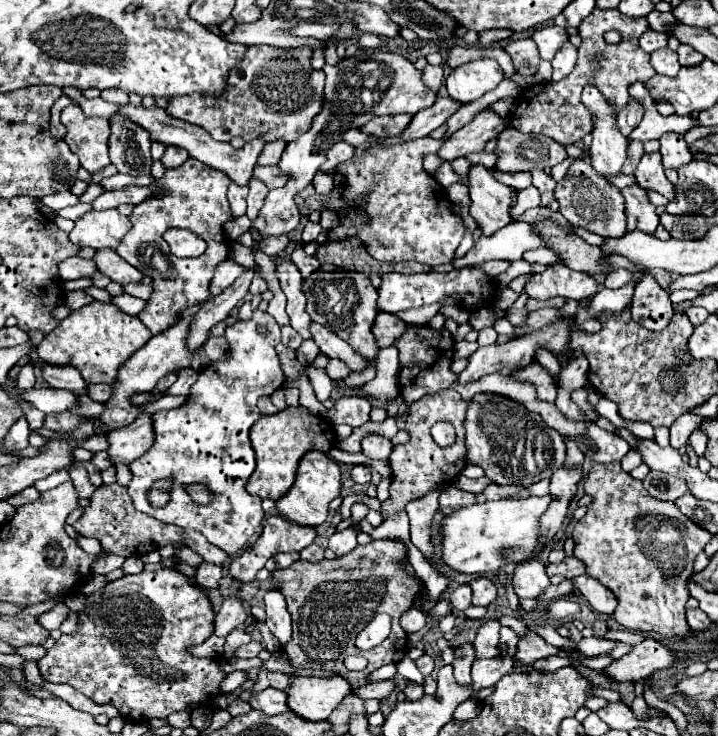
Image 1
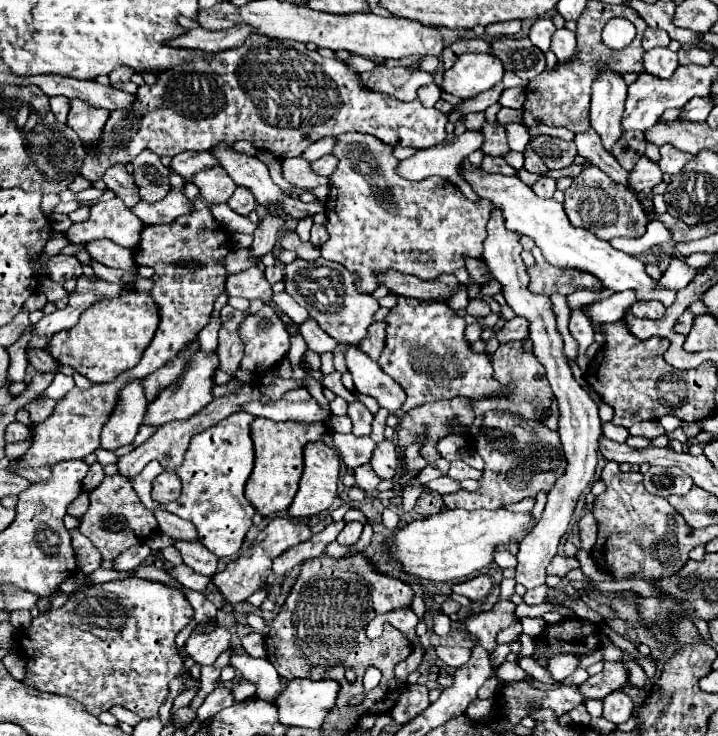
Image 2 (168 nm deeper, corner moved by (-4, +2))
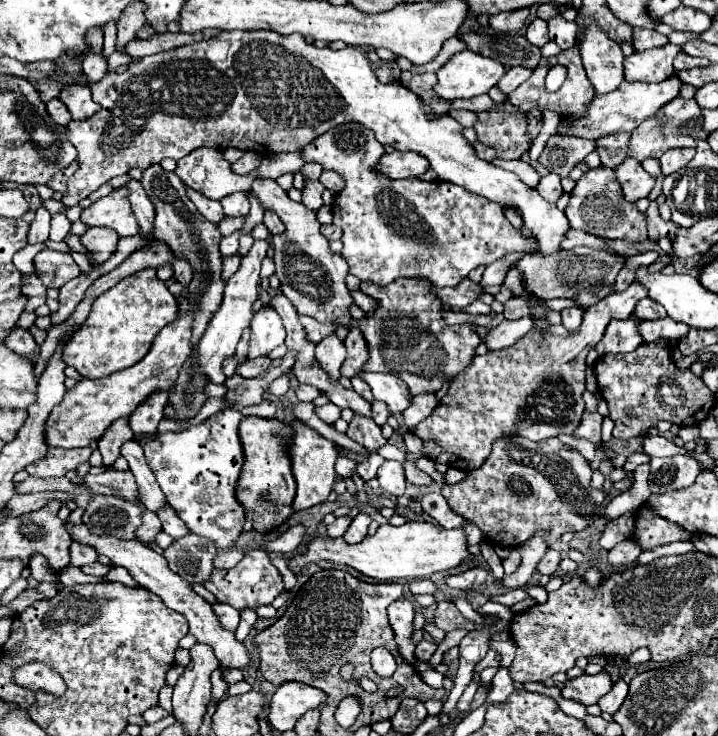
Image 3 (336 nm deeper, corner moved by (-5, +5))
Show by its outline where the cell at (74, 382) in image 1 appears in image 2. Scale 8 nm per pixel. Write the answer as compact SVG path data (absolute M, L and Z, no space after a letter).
M28 350L28 362L38 370L38 372L50 372L56 374L58 372L58 362L46 352L46 350Z

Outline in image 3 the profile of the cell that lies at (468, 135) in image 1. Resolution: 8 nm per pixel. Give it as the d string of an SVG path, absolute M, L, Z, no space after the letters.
M385 153L377 165L373 165L373 171L385 175L387 179L407 179L407 177L419 177L429 169L429 161L417 153Z

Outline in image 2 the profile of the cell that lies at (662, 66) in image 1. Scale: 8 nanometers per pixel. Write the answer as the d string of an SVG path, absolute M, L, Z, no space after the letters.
M652 48L644 54L644 68L654 76L668 78L678 66L678 54L670 48Z

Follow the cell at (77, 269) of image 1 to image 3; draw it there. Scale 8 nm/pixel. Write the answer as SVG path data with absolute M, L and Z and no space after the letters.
M43 249L35 255L35 273L45 283L45 287L61 289L67 281L75 279L81 269L73 261L71 253L59 253L53 249Z

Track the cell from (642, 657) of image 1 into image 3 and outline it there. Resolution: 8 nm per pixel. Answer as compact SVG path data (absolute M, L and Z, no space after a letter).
M601 671L597 675L581 675L577 679L567 679L561 687L561 697L579 701L583 705L597 703L611 689L609 673Z

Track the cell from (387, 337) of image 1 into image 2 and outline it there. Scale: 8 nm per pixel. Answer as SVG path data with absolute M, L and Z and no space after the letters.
M374 322L368 330L368 336L358 344L358 348L362 352L366 352L368 356L372 356L374 360L378 360L382 350L384 350L384 342L386 342L386 324Z

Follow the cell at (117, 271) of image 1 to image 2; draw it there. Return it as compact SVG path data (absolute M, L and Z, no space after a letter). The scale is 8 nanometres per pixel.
M94 240L92 244L86 246L88 254L98 260L100 264L108 268L120 268L124 272L136 272L134 256L130 248L122 248L118 244L112 244L112 240Z

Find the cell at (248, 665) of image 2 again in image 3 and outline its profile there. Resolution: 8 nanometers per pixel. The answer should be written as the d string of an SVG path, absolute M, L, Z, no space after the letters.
M65 521L65 529L67 533L71 535L73 541L77 543L85 543L89 547L93 547L99 555L107 555L111 559L111 563L115 565L121 565L125 569L129 569L131 577L135 577L135 581L153 591L155 595L159 595L163 599L163 603L169 607L169 609L175 609L179 611L187 621L189 621L189 633L193 633L197 637L199 643L207 643L213 647L215 651L215 657L219 659L221 667L237 667L241 669L243 665L249 665L251 661L251 653L247 651L247 647L239 641L235 641L235 635L231 631L225 631L221 629L219 625L219 619L217 615L213 613L211 605L199 597L185 579L177 577L173 571L169 571L169 567L165 565L165 557L151 551L147 545L143 545L141 541L137 539L131 539L131 541L125 541L125 539L117 539L117 537L101 537L101 535L93 535L83 523L71 523L71 521Z

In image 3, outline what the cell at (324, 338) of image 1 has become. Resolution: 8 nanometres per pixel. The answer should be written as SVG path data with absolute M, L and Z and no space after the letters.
M361 373L361 377L371 387L373 397L385 401L393 415L403 413L411 405L409 387L405 385L405 381L401 381L401 377L389 373Z

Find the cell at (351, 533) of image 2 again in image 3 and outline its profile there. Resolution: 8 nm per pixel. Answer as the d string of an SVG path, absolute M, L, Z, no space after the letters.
M359 513L359 515L353 519L353 523L349 525L349 529L347 529L347 533L343 535L343 539L349 541L349 543L359 543L359 541L363 541L363 539L367 537L369 523L371 523L371 517L369 517L367 513Z

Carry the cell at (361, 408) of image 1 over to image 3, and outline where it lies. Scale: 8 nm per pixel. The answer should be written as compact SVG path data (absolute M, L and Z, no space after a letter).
M355 417L349 423L345 435L351 437L361 447L365 447L369 453L377 453L387 443L385 437L381 435L381 427L373 419L365 419L365 417Z

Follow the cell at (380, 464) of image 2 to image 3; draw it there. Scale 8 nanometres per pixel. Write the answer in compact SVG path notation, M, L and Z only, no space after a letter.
M385 461L379 467L377 479L381 483L381 487L393 495L393 497L401 497L405 493L405 477L403 477L403 465L397 461Z

